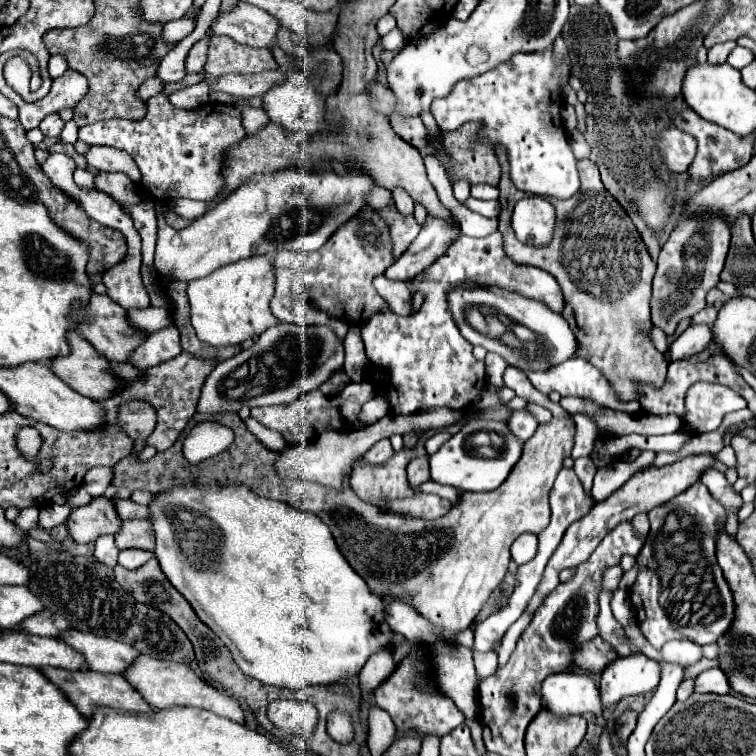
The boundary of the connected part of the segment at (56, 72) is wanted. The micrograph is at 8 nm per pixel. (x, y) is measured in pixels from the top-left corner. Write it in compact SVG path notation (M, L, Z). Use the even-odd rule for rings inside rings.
M50 56L48 72L50 72L50 76L52 76L52 78L62 76L66 70L68 70L68 64L66 64L66 60L64 60L62 56Z

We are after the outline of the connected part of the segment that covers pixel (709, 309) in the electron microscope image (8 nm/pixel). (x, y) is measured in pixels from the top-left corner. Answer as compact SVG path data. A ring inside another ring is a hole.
M706 306L702 312L698 312L698 314L692 318L692 324L706 324L706 326L712 330L716 318L718 318L716 308L714 308L714 306Z

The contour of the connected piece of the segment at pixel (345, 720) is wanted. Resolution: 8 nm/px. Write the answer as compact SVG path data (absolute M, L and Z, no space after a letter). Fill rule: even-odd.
M334 710L328 716L328 734L338 744L348 744L354 740L354 726L344 710Z

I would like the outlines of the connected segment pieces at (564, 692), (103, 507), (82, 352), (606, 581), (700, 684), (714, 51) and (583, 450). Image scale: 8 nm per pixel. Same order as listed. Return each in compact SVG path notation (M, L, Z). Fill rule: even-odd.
M572 668L566 672L558 672L552 674L544 680L542 684L542 704L552 710L556 716L570 716L570 714L602 714L602 700L600 700L600 690L596 680L592 678L590 672L580 670L580 668Z
M94 498L90 504L76 508L64 524L76 544L90 544L104 534L116 534L122 520L112 508L112 500Z
M68 332L66 336L68 344L70 344L70 354L68 356L56 356L54 360L50 360L50 368L52 372L64 380L70 388L74 388L76 392L92 398L92 400L102 400L108 398L110 394L114 394L114 390L118 390L120 380L110 372L108 360L104 356L100 356L94 346L90 342L86 342L78 332Z
M610 566L604 570L604 578L602 578L602 590L610 592L610 590L616 590L618 584L620 584L620 578L622 578L622 568L620 566Z
M712 668L702 672L696 678L696 692L714 692L714 694L730 694L730 684L726 674L720 668Z
M724 42L724 44L716 44L708 50L708 62L712 64L722 64L726 62L728 54L736 48L736 42Z
M576 414L574 416L574 422L576 422L576 444L574 444L574 450L572 450L572 458L590 456L592 446L594 446L594 440L600 438L600 430L584 414Z

